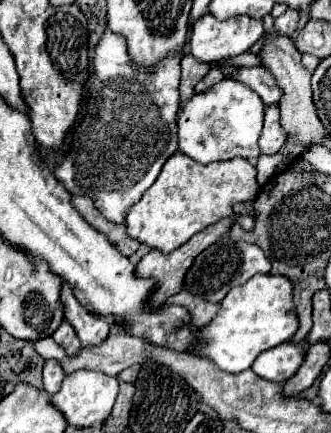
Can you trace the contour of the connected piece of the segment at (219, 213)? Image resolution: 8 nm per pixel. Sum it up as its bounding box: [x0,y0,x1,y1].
[126,151,260,253]

